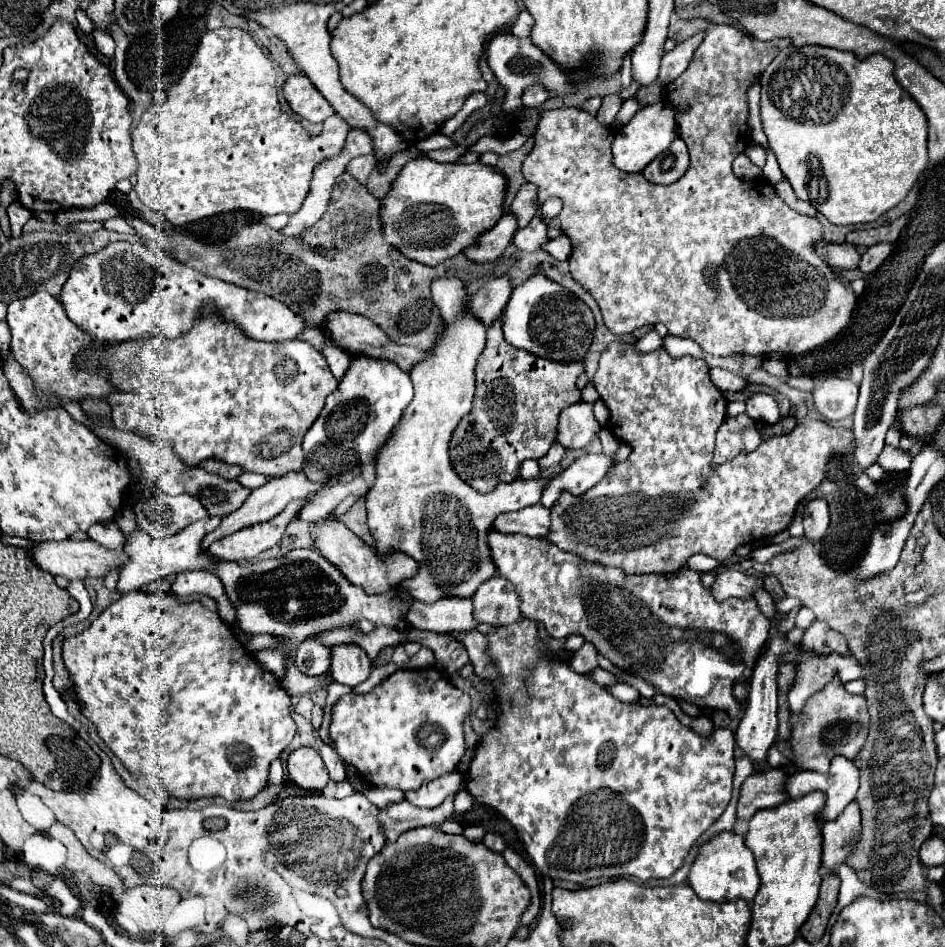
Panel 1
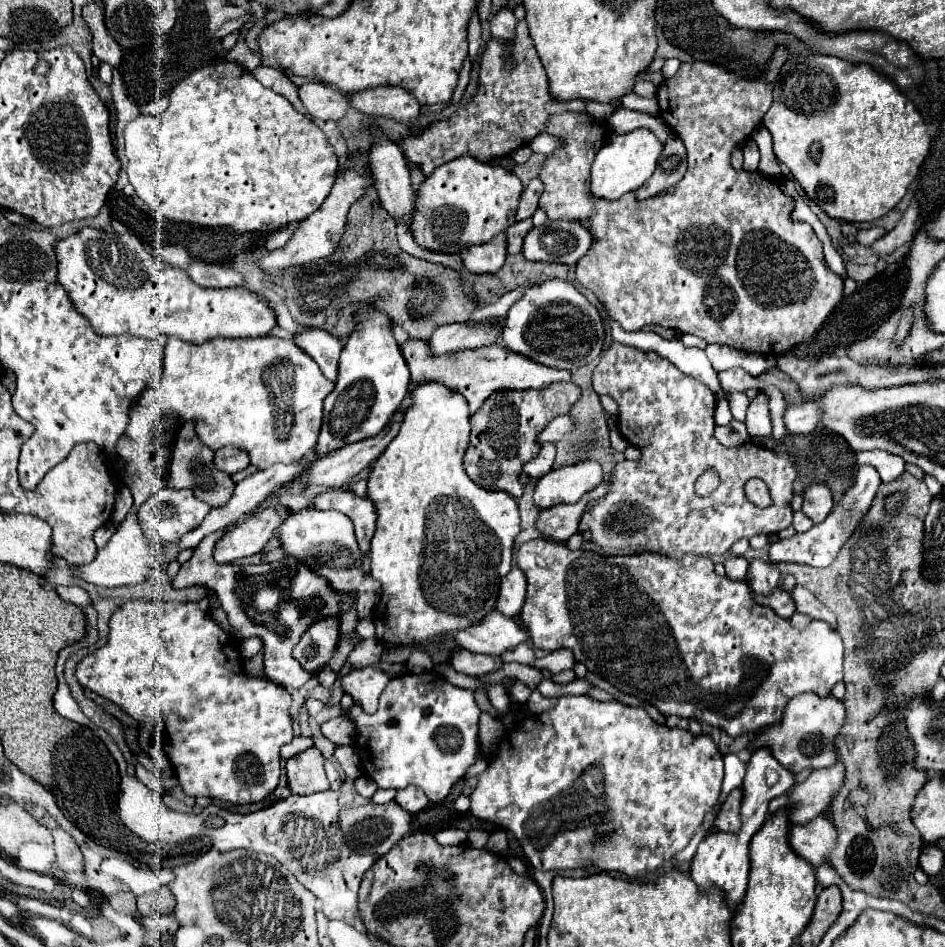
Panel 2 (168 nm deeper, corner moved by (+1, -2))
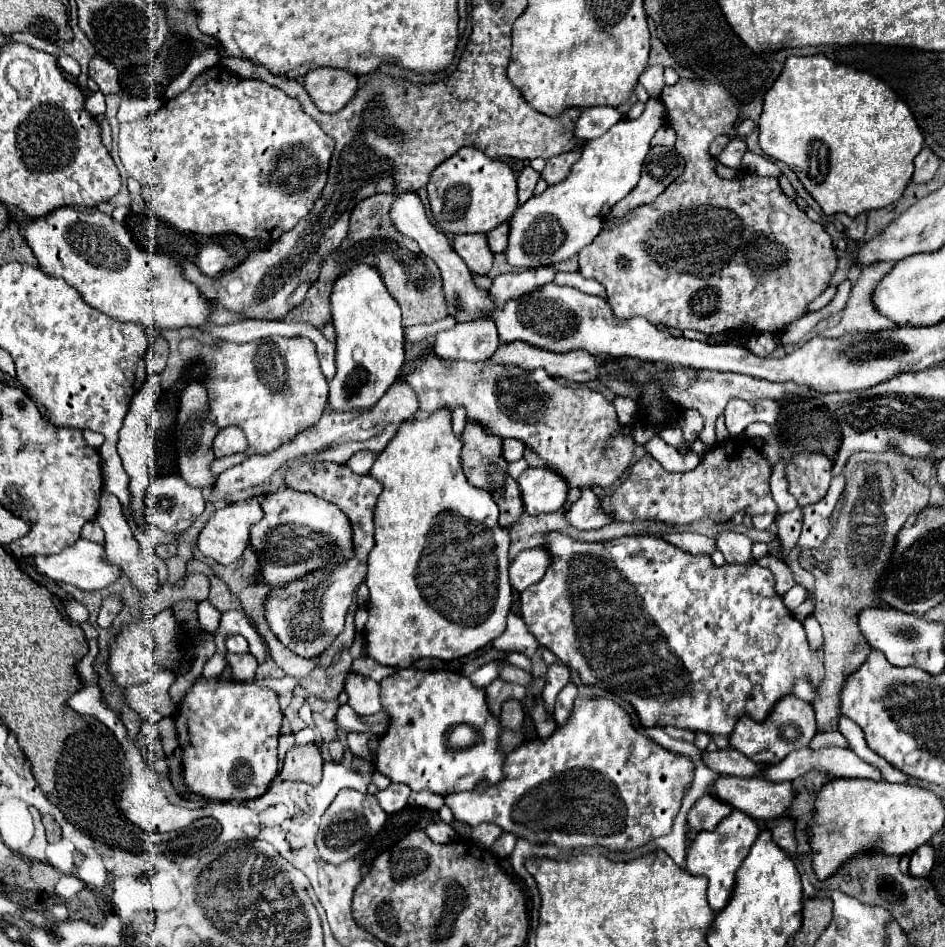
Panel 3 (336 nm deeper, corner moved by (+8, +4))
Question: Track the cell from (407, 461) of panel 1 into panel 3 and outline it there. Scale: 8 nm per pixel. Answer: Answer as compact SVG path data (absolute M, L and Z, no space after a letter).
M439 409L433 415L425 419L411 419L407 423L399 425L399 433L395 439L379 453L375 465L371 467L371 475L383 483L383 493L379 495L377 507L375 507L375 547L369 553L369 573L367 573L367 587L371 591L371 605L367 605L369 619L365 625L365 643L367 643L367 655L375 659L379 665L385 667L399 667L407 669L413 665L413 661L423 657L437 657L443 661L453 661L459 657L465 657L469 653L475 653L487 645L491 645L493 639L497 639L505 627L507 627L507 613L513 605L513 591L507 575L509 559L509 531L499 525L499 507L493 501L493 497L487 491L479 491L473 487L467 477L463 475L461 467L461 439L451 431L451 411Z

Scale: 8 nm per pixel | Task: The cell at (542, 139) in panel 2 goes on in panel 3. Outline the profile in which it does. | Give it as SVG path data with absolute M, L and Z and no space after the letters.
M591 107L585 109L577 121L575 133L577 139L593 139L593 137L601 137L603 133L609 131L611 125L619 123L623 119L623 113L615 107Z

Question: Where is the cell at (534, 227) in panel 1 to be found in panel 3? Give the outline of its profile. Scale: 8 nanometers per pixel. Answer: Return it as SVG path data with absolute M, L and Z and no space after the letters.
M503 223L495 227L495 231L487 233L487 245L493 253L503 253L507 247L507 235L509 235L509 223Z

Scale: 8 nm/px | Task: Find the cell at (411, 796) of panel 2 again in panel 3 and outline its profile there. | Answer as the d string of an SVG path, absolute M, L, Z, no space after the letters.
M391 783L387 789L377 791L375 797L377 797L377 801L379 801L379 805L385 813L397 813L405 807L405 803L409 799L409 793L411 793L411 789L407 785Z

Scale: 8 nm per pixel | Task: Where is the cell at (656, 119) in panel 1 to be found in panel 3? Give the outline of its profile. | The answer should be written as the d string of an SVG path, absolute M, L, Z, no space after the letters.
M651 97L643 115L635 121L623 119L605 135L585 143L581 159L573 165L567 179L549 185L541 195L519 205L509 221L509 243L505 249L507 263L513 267L545 267L567 261L599 235L603 217L615 203L629 195L641 175L643 159L655 131L665 123L665 107Z

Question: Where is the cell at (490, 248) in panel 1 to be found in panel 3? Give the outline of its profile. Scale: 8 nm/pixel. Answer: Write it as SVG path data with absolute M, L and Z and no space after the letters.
M461 233L453 237L453 251L469 265L469 269L477 275L487 275L493 265L493 253L487 247L485 235Z

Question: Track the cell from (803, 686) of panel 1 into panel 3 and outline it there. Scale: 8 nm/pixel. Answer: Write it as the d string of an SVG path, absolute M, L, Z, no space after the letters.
M549 533L547 543L543 545L545 549L551 549L553 553L553 563L547 569L545 577L527 587L521 593L521 617L527 623L529 631L537 637L537 641L551 649L561 663L573 667L581 681L585 685L593 685L599 689L605 689L609 693L615 693L617 697L625 699L627 703L633 705L637 711L639 723L643 727L681 727L689 731L701 731L709 735L729 735L735 727L735 723L747 715L753 717L755 721L761 721L769 715L769 711L775 707L775 703L791 693L793 681L797 677L805 677L813 687L821 681L823 677L823 649L811 651L807 645L807 635L805 627L791 615L791 611L783 605L783 599L775 593L775 581L771 571L765 567L759 567L757 563L753 565L723 565L715 567L711 563L711 557L707 555L691 555L659 537L651 535L631 535L631 537L619 537L603 543L583 543L575 541L569 535L563 533Z

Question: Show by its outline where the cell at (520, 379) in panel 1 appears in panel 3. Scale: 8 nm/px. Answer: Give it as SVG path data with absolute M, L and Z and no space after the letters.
M467 423L465 433L461 437L463 441L463 469L465 475L469 479L471 485L489 491L495 499L495 503L501 509L501 517L499 523L509 529L513 523L519 521L521 513L523 513L523 501L519 495L519 485L515 479L511 479L511 475L507 475L507 461L501 455L501 437L495 437L491 433L487 433L483 427L477 427L477 423Z

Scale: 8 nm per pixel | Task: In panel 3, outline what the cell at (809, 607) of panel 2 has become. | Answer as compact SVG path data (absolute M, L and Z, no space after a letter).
M763 555L761 559L757 559L757 565L767 567L767 569L773 573L773 577L775 577L775 591L777 591L779 595L787 593L787 591L795 585L795 579L793 579L791 569L787 567L785 561L777 559L775 555Z

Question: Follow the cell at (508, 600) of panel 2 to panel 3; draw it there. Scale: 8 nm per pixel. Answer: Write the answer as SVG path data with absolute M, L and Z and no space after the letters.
M543 547L521 551L513 559L513 563L509 565L509 577L511 577L513 589L521 593L529 585L533 585L539 579L543 579L547 567L551 565L551 559L553 559L553 555Z

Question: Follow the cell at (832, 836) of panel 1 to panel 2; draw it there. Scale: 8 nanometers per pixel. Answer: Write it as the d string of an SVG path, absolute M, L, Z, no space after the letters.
M816 817L812 825L794 827L790 831L790 845L794 851L810 861L814 867L828 861L838 843L838 827L828 817Z

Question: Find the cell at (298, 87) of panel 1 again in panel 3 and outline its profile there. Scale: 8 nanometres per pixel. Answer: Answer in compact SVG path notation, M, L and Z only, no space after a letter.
M319 67L305 77L305 89L313 97L315 105L325 113L337 113L343 109L357 91L357 75L343 69Z

